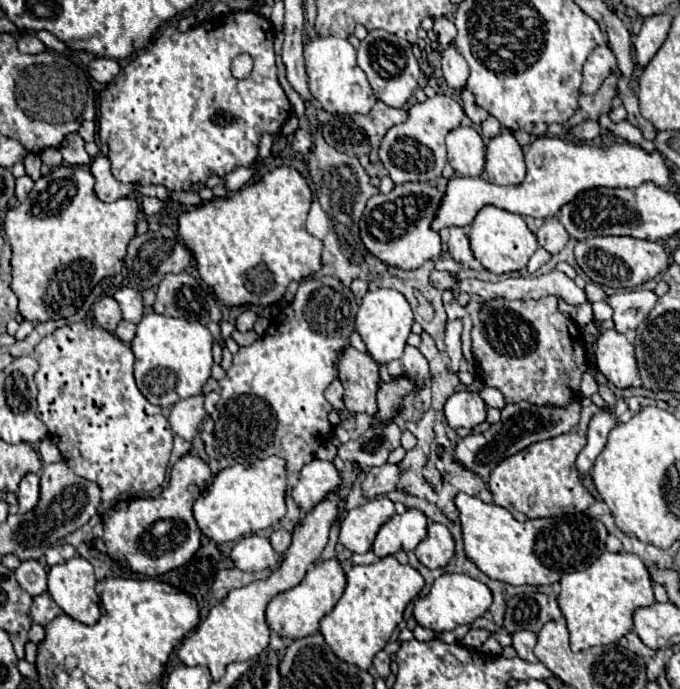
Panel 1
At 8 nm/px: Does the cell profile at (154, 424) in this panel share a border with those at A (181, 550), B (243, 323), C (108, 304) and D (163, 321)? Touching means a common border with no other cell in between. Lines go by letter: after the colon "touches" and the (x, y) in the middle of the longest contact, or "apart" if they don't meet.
A: touches (142, 494)
B: apart
C: touches (103, 328)
D: touches (136, 383)

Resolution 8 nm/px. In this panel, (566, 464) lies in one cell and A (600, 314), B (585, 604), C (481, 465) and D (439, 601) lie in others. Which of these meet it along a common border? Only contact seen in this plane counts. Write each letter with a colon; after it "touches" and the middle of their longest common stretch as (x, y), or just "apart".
A: apart
B: apart
C: touches (525, 448)
D: apart

